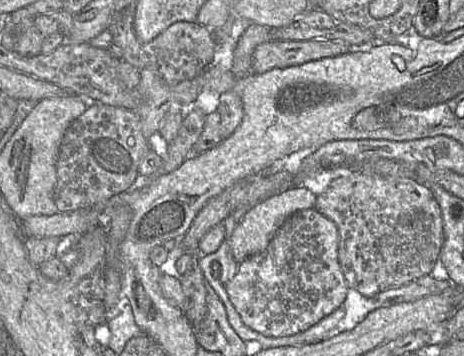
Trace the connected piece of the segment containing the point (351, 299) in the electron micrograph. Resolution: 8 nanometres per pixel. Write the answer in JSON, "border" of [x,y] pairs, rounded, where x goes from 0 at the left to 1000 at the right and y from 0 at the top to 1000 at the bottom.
{"border":[[[752,809],[741,848],[724,868],[741,868],[746,882],[713,930],[713,941],[720,947],[737,933],[761,924],[797,876],[821,862],[810,831],[782,831],[769,815]]]}

